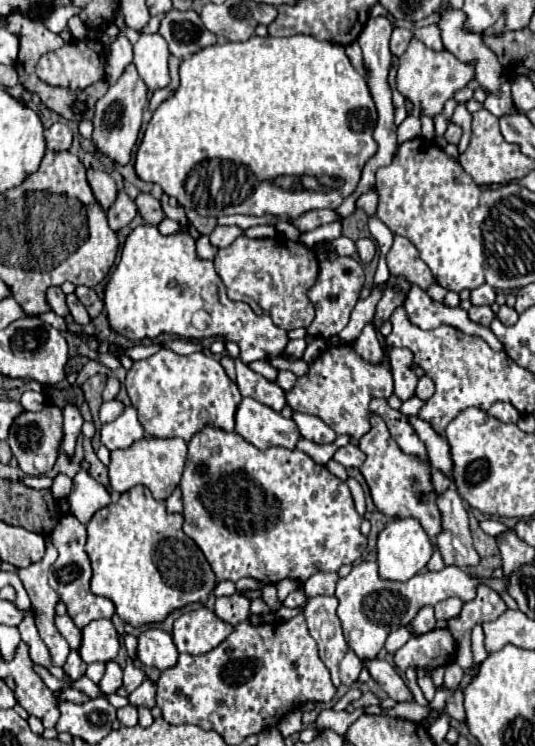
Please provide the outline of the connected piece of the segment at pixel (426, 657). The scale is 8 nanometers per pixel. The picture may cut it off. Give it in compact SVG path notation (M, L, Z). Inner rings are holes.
M433 629L425 635L411 637L397 653L395 665L405 671L407 667L415 669L433 669L447 665L455 653L455 641L449 629Z

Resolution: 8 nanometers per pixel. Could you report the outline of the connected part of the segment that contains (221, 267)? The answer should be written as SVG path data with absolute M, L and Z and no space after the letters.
M237 237L229 247L219 249L215 255L215 269L227 287L227 295L233 301L247 303L257 315L267 313L281 329L309 327L315 317L315 307L307 299L307 287L315 283L319 271L319 259L313 249L299 241L285 237L273 239L249 239Z

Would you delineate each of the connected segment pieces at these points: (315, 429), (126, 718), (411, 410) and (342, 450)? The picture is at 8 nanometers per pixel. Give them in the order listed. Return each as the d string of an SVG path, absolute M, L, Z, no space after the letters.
M293 411L293 421L297 423L301 435L305 439L311 439L315 443L331 443L335 441L335 431L331 427L327 427L319 417L315 415L309 415L309 413L299 413L299 411Z
M127 705L123 709L117 709L117 719L125 727L133 727L137 723L137 709L133 705Z
M411 397L411 399L403 401L403 405L401 405L401 413L403 413L403 415L415 415L423 405L425 405L423 399L419 399L419 397Z
M345 445L345 447L339 447L337 453L333 455L335 461L339 461L343 467L361 467L363 461L365 461L365 453L357 447L357 445Z

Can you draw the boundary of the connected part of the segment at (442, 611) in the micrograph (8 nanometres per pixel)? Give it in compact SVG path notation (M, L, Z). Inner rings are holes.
M451 597L451 599L445 599L445 601L439 601L435 605L435 617L437 619L451 619L451 617L457 617L463 609L463 601L459 601L457 597Z

